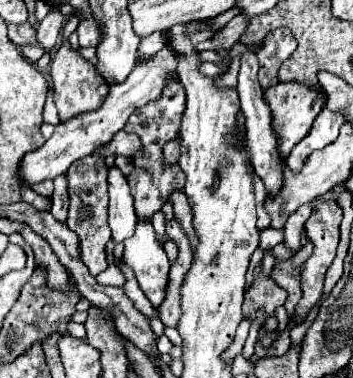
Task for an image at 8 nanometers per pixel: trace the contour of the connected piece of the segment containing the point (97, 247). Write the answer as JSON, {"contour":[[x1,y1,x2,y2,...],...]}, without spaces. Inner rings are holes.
{"contour":[[117,132,113,140,97,150,95,154,85,156,83,160,75,160,69,170,67,170,67,194,69,198,68,219,66,221,69,229,73,230,79,237,81,258,89,268,92,276,97,276,107,268,105,260,105,244,111,240,111,230,107,226,107,208,109,203,108,195,108,167,105,166,105,156,109,154,123,154,123,156,133,156,141,152,141,140,137,134,131,132]]}

